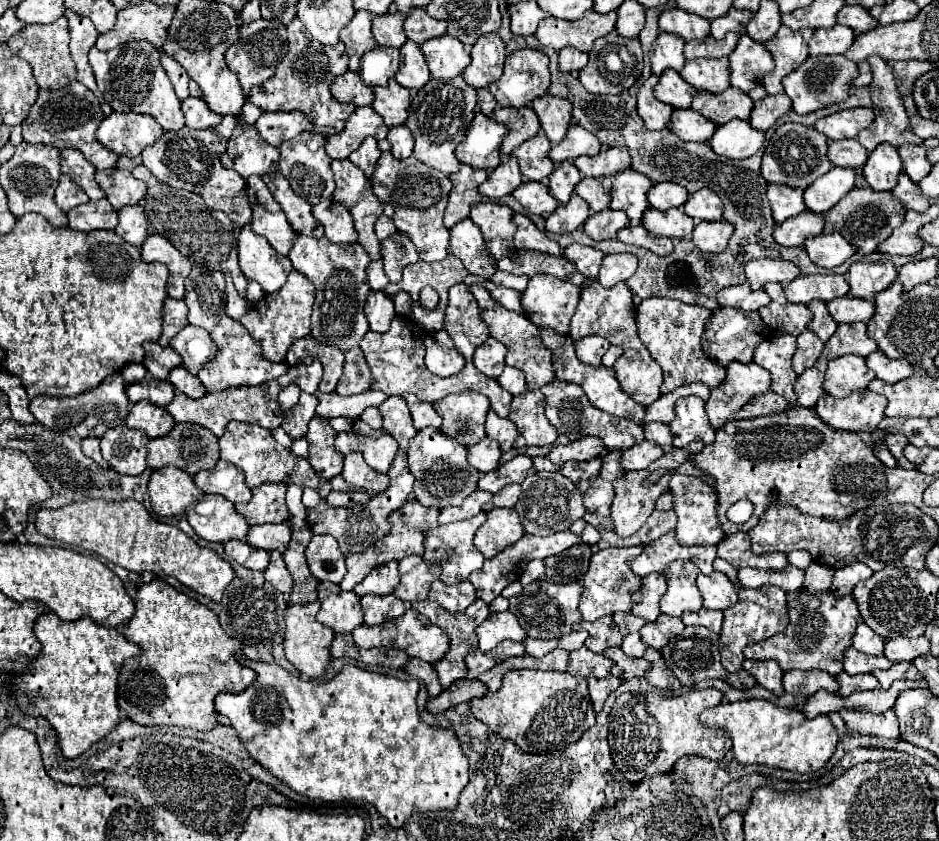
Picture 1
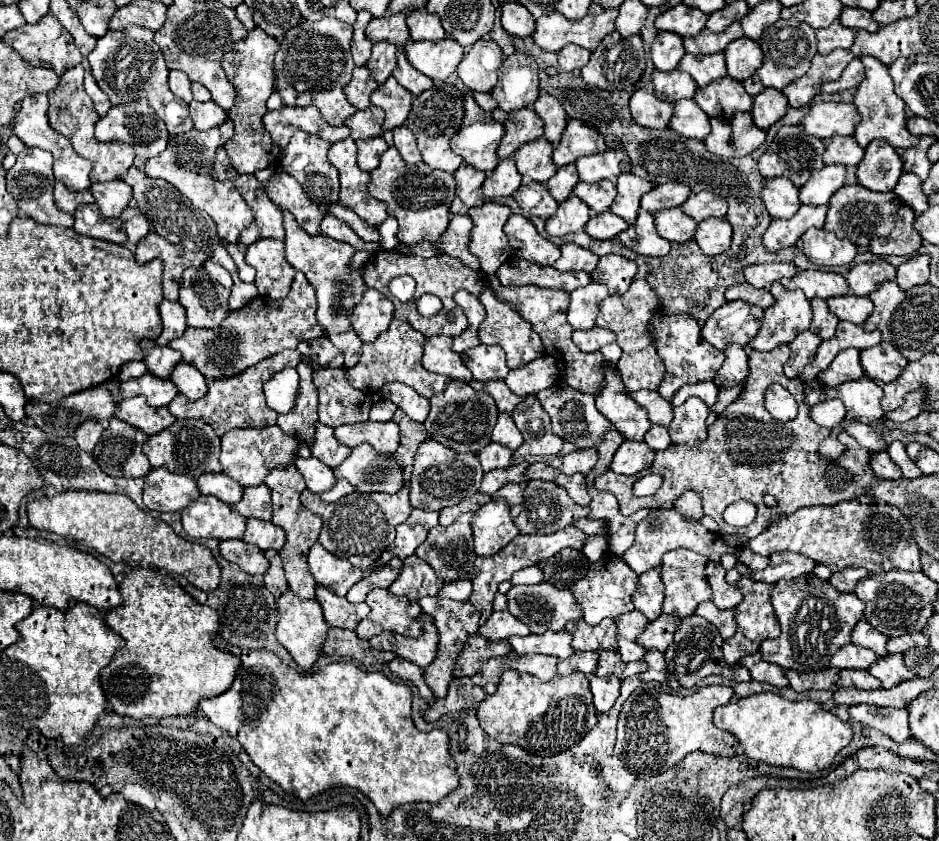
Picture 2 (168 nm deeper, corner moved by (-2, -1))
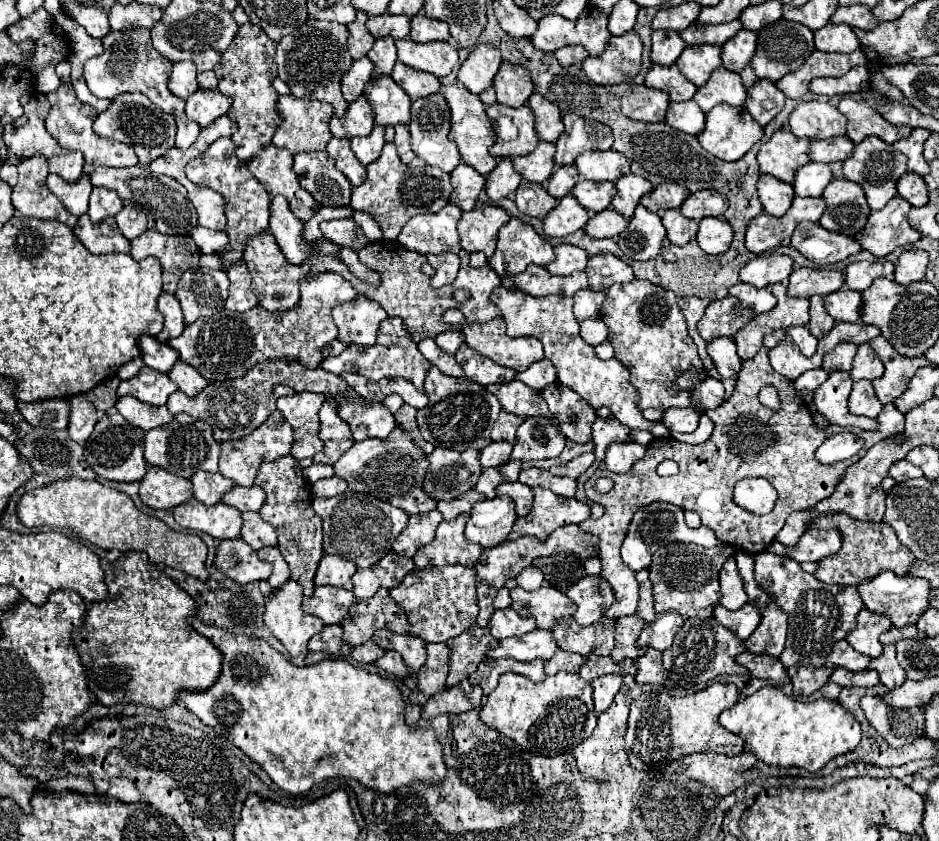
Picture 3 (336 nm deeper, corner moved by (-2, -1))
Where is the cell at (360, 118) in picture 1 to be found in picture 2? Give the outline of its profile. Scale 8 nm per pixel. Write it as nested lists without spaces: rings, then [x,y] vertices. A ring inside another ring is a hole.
[[[370,105],[364,111],[356,111],[352,117],[346,119],[346,125],[352,129],[352,139],[368,139],[368,137],[380,137],[384,133],[384,111],[380,107]]]

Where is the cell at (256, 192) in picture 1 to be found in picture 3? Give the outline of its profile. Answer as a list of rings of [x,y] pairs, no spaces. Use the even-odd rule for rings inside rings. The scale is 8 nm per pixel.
[[[230,137],[218,139],[216,143],[212,143],[208,147],[208,151],[204,151],[202,155],[198,155],[196,159],[192,159],[186,165],[186,177],[192,183],[204,185],[214,189],[216,193],[220,193],[226,199],[226,207],[224,207],[224,215],[226,215],[226,235],[228,235],[228,245],[230,249],[220,253],[222,259],[222,271],[228,271],[232,263],[236,263],[242,257],[242,249],[244,249],[244,241],[264,229],[268,229],[268,217],[270,217],[270,195],[266,193],[264,185],[250,175],[246,163],[240,163],[240,159],[236,157],[236,145]]]

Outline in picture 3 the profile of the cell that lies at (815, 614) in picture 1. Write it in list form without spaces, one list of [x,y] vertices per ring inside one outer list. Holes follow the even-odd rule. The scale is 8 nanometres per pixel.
[[[762,551],[756,555],[754,577],[756,583],[776,599],[782,611],[788,613],[788,639],[786,649],[780,655],[784,667],[824,665],[824,659],[832,651],[834,643],[844,639],[856,627],[856,615],[864,607],[856,587],[820,583],[814,575],[804,573],[794,559],[778,557],[770,551]]]

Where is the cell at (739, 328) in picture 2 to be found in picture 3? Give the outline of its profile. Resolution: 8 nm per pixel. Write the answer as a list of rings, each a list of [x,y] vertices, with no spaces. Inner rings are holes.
[[[728,295],[722,301],[712,301],[698,323],[700,337],[710,343],[714,337],[732,337],[738,329],[742,329],[754,315],[752,311],[738,311],[738,299]]]

